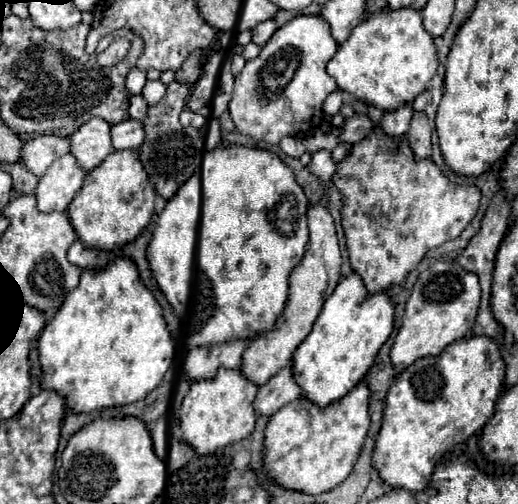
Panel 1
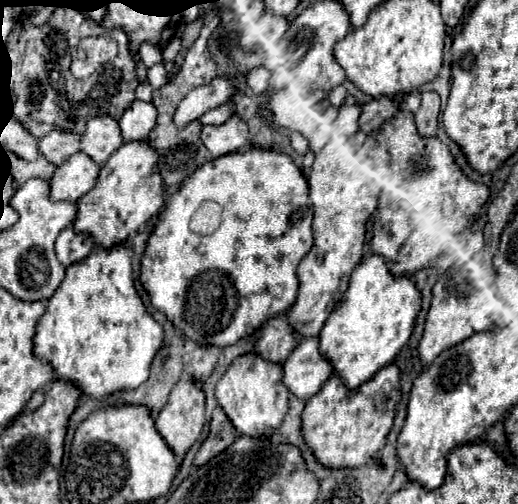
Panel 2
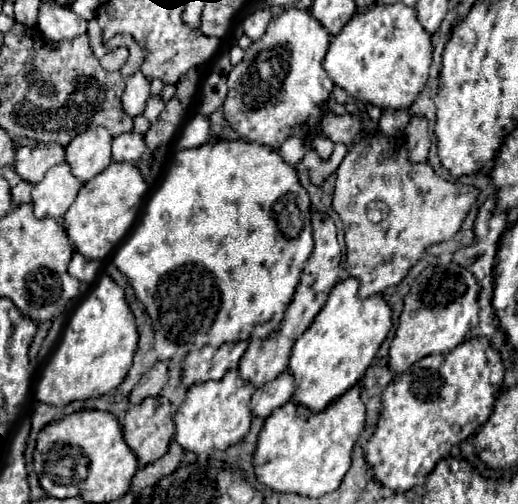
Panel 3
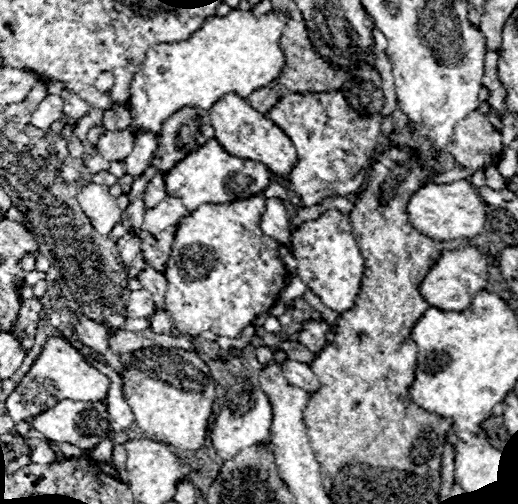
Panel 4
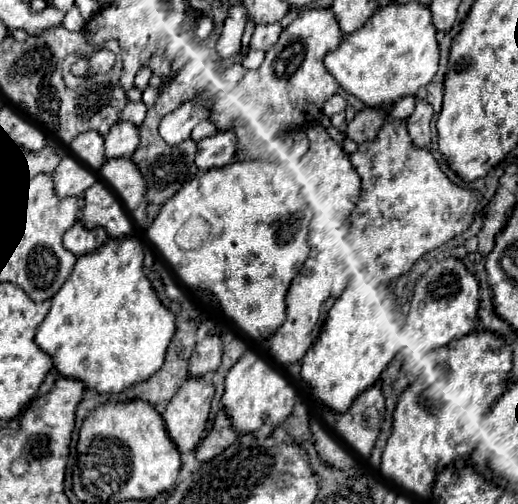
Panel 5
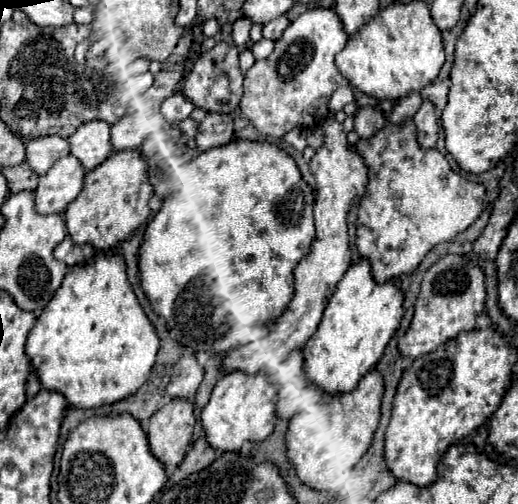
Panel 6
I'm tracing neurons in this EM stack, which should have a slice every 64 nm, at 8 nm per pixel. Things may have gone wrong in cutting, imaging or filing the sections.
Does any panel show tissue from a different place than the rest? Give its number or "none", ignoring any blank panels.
4

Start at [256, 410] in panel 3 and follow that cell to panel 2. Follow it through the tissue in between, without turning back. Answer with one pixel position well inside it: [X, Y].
[306, 370]

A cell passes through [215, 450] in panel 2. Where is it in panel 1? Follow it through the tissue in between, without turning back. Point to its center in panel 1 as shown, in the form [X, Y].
[180, 455]

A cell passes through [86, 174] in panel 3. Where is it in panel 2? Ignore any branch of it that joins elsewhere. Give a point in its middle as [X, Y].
[102, 138]

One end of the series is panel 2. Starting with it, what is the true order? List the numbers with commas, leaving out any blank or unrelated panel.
2, 5, 6, 1, 3

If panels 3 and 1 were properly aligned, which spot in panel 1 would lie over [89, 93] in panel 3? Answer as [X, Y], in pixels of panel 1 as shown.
[86, 88]

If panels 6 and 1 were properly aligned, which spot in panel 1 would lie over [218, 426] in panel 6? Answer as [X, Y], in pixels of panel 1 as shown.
[203, 418]

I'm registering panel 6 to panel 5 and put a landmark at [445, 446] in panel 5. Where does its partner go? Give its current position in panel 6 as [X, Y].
[452, 421]

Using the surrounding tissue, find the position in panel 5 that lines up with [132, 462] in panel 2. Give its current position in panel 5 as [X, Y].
[141, 453]

